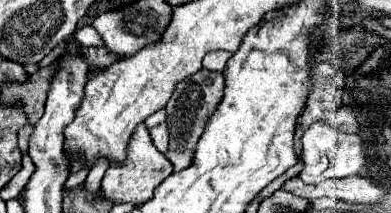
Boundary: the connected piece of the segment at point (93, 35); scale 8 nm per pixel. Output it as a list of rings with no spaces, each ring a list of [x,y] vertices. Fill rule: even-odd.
[[[83,25],[73,33],[73,39],[79,41],[83,47],[103,47],[99,33],[91,25]]]

